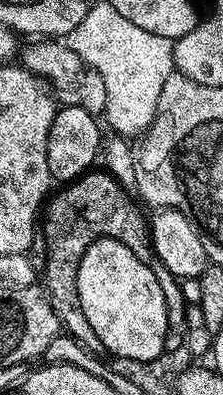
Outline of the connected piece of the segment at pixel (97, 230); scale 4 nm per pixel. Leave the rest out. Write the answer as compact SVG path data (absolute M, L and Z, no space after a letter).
M87 172L81 178L75 178L73 182L63 185L62 191L58 195L55 193L44 206L44 226L46 222L44 293L50 299L50 307L56 312L61 329L72 338L77 338L79 334L82 334L78 341L83 343L86 334L90 334L92 328L80 308L76 272L80 268L80 260L84 252L91 244L98 238L115 238L130 248L145 266L149 266L151 272L158 277L158 282L166 282L164 304L168 308L168 332L166 333L165 353L174 354L178 349L183 349L186 336L187 304L182 298L179 279L175 278L172 272L168 272L168 268L164 268L161 260L154 255L148 222L145 217L142 219L142 214L138 211L139 203L110 173L94 173Z

